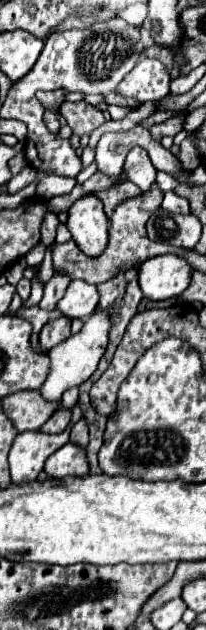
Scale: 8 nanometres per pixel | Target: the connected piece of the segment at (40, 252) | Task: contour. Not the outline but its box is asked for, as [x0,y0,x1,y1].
[26,243,46,267]

